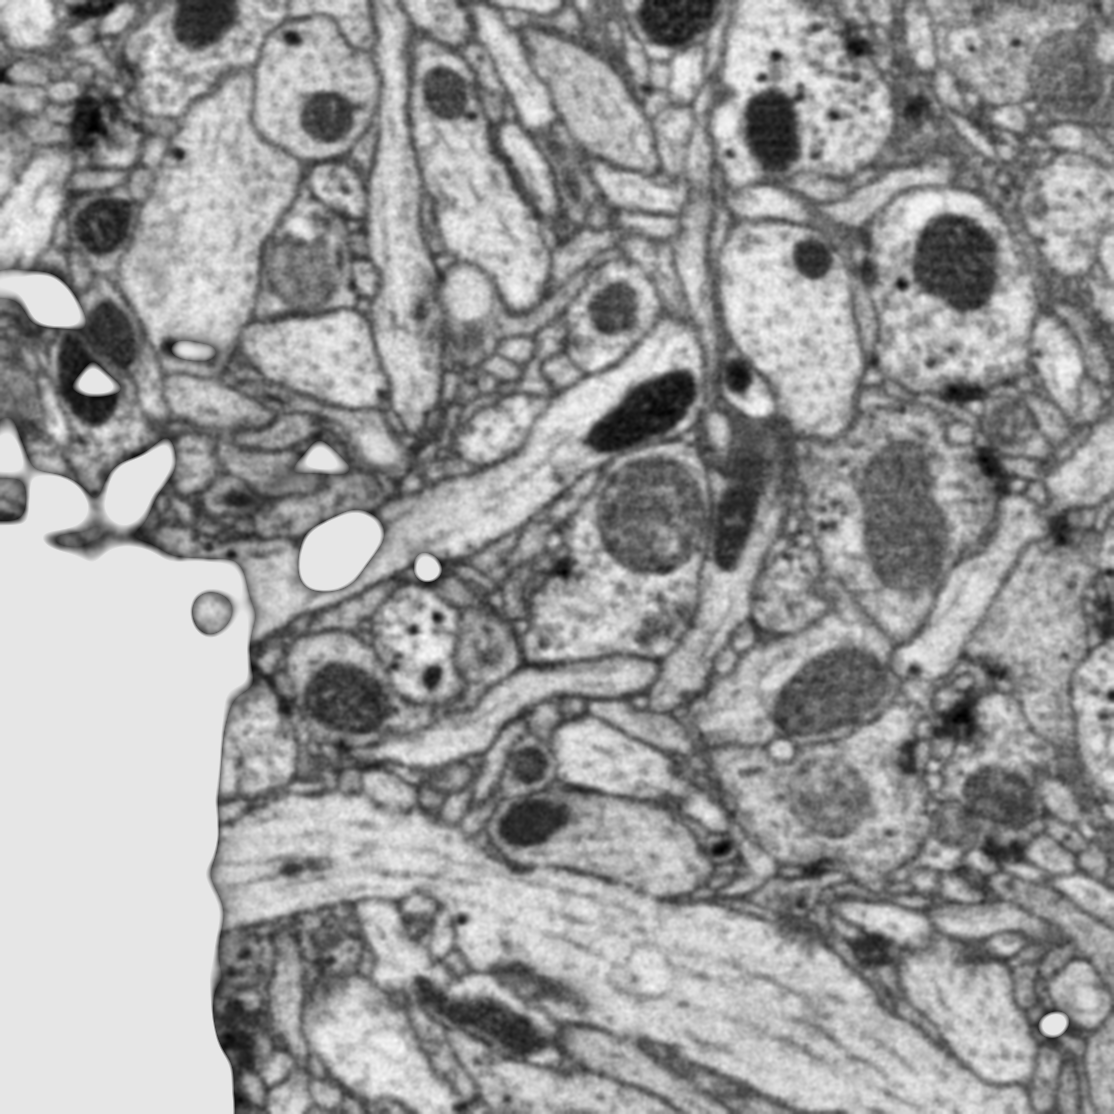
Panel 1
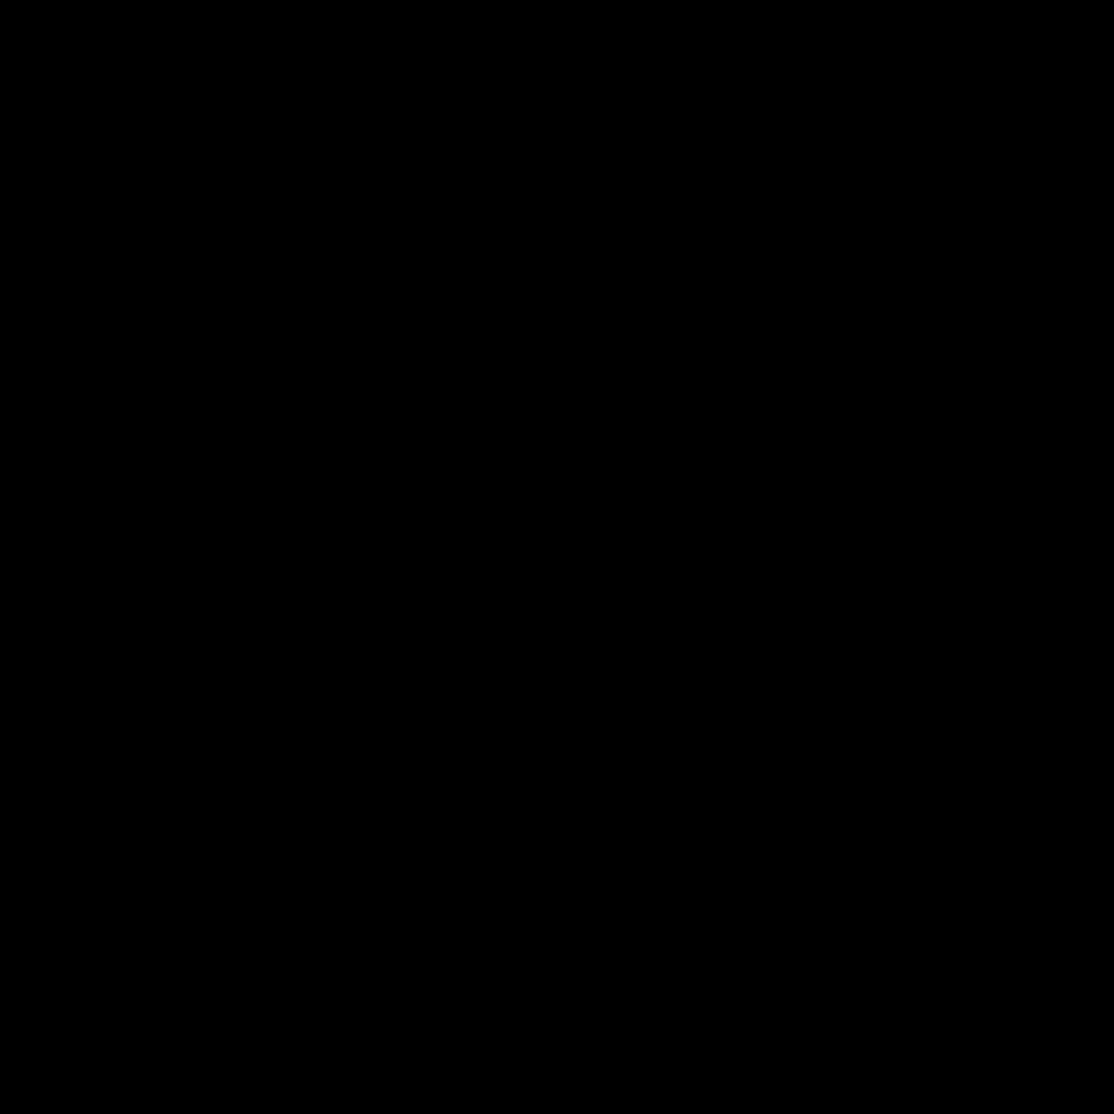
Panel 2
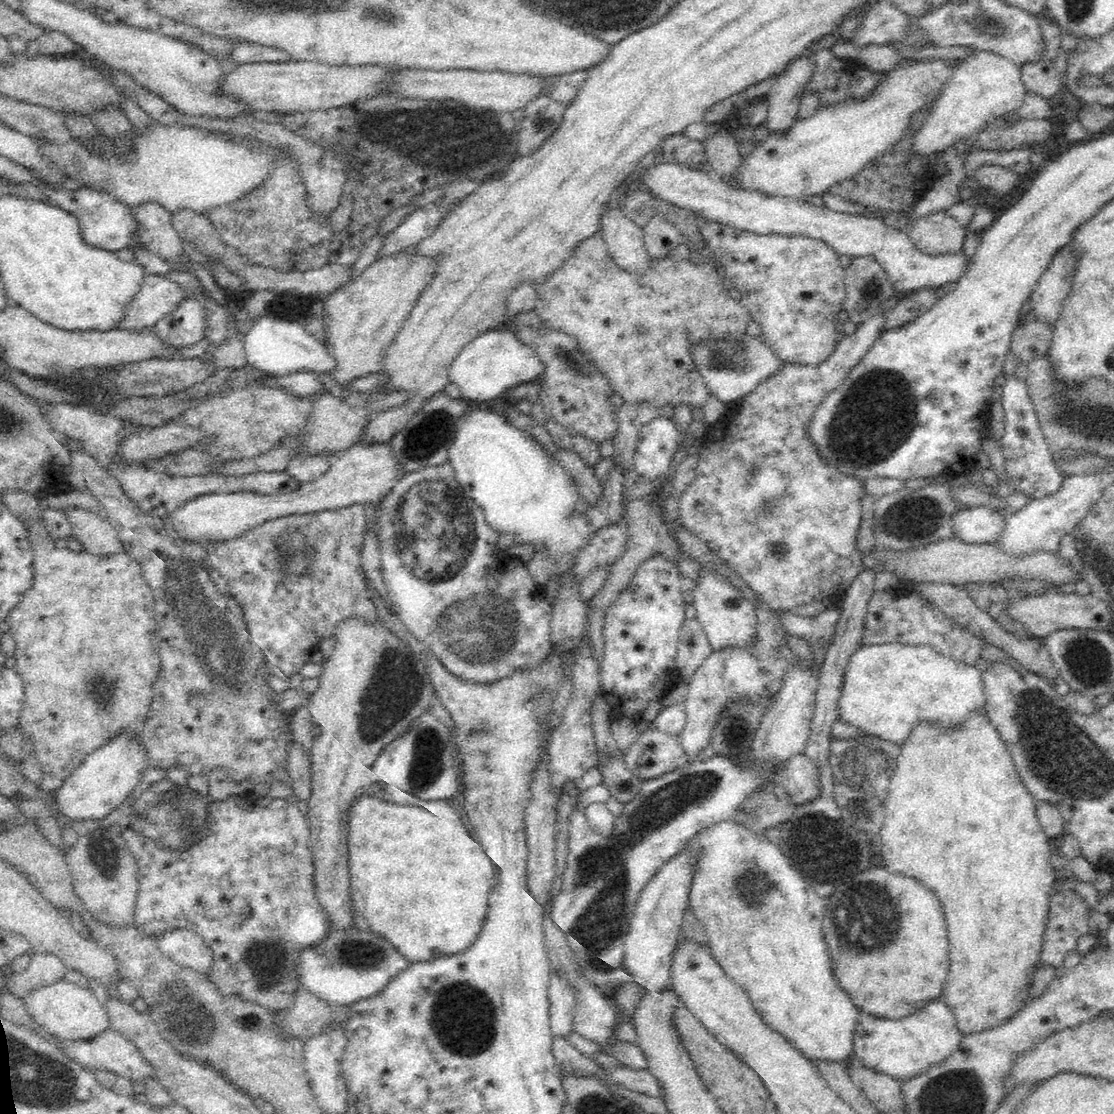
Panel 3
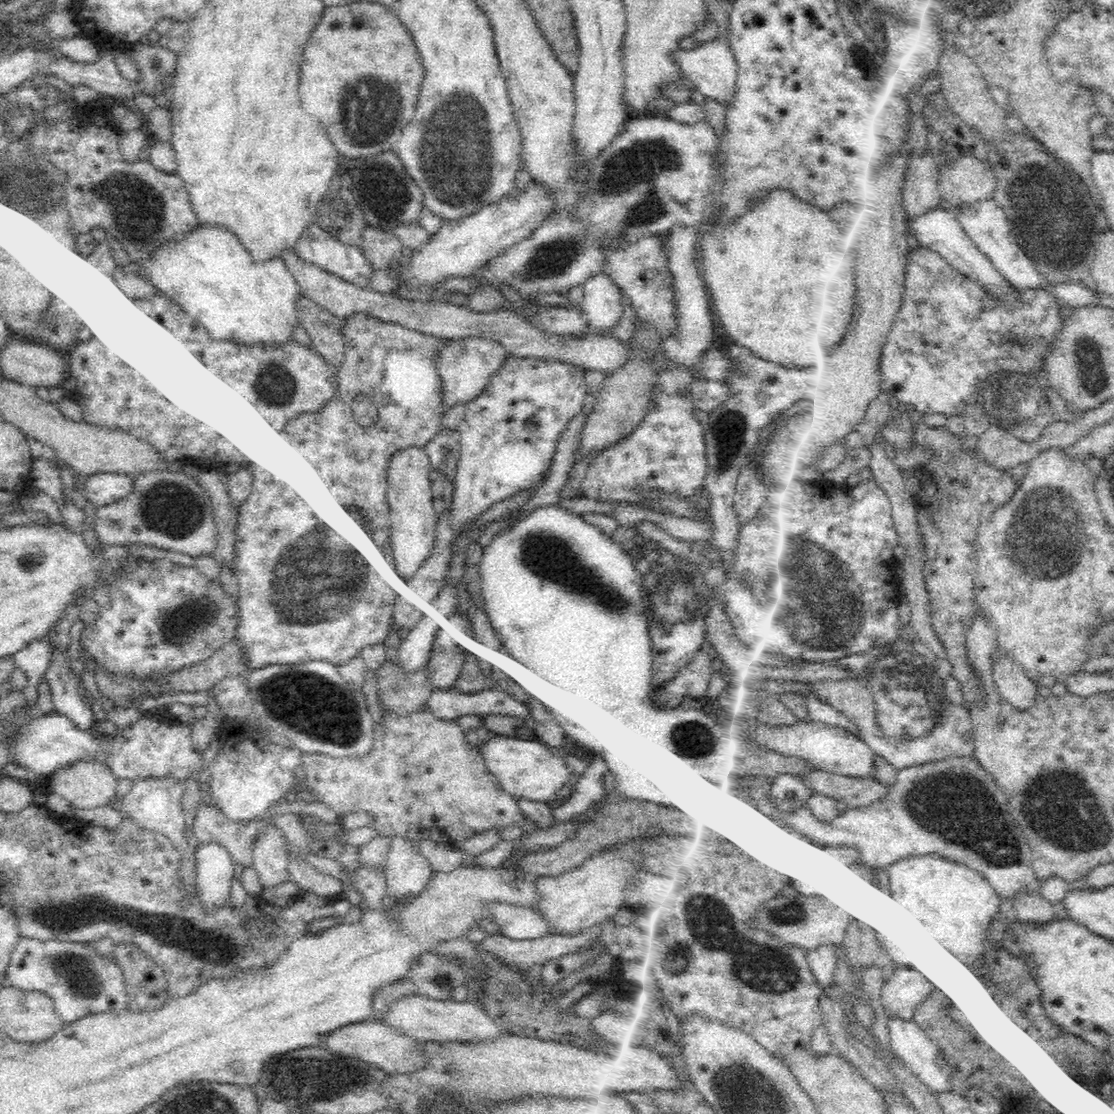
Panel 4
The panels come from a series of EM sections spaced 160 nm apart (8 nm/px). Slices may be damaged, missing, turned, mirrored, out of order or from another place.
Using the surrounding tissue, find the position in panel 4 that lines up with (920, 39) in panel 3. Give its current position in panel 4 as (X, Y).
(47, 968)

